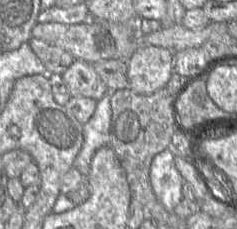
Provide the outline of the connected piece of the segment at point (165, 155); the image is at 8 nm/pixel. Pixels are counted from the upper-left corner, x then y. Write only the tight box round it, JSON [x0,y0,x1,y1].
[149,149,183,212]

